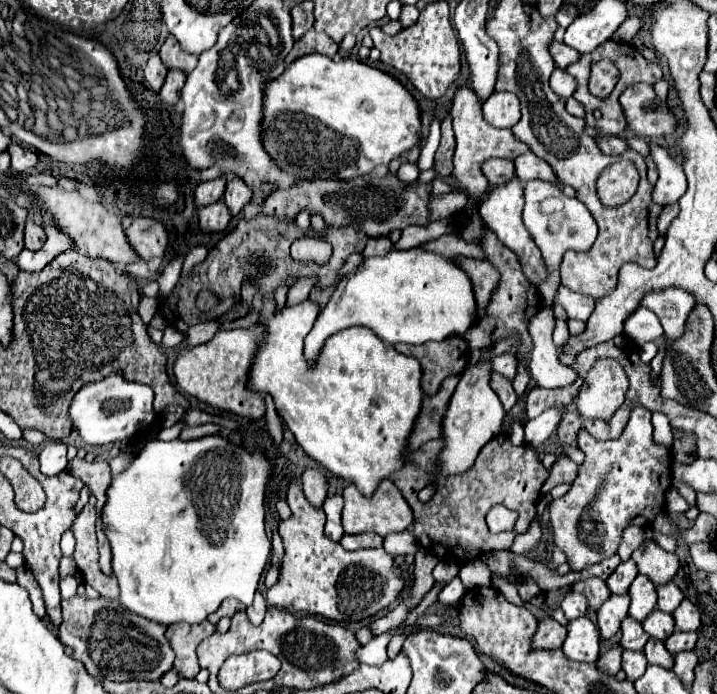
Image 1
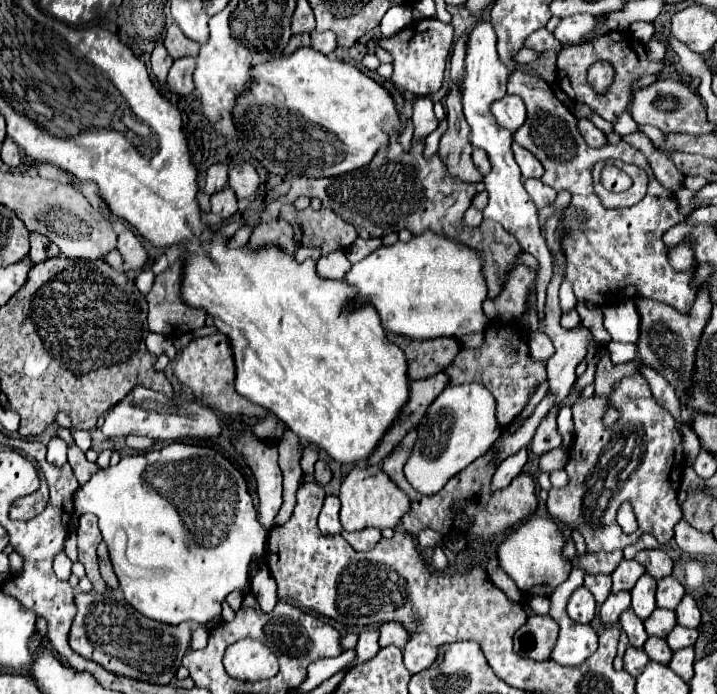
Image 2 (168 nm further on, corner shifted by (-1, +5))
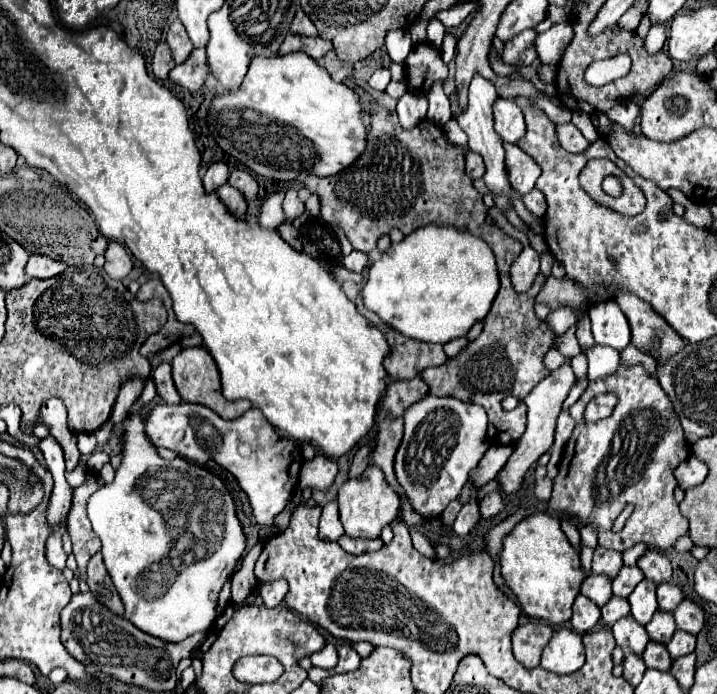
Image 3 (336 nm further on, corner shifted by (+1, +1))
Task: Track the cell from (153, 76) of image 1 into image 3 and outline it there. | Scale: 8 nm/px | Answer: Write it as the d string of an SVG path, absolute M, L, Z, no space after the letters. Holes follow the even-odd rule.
M161 42L157 48L155 48L155 54L153 54L153 62L151 62L151 68L153 68L153 76L157 80L165 80L169 76L169 72L173 70L175 62L173 62L173 56L171 56L171 50L167 46L167 42Z

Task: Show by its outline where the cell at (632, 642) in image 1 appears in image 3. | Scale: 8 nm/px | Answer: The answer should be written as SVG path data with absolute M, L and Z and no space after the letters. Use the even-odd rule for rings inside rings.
M625 616L613 624L613 636L617 646L635 654L641 654L649 642L647 630L641 624L637 624L631 616Z

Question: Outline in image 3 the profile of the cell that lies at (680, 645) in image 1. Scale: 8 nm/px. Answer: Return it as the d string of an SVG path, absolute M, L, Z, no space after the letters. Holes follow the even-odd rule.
M677 630L673 634L673 638L671 638L671 642L667 644L667 650L669 650L673 660L681 658L681 656L687 656L687 654L691 654L695 650L695 636Z

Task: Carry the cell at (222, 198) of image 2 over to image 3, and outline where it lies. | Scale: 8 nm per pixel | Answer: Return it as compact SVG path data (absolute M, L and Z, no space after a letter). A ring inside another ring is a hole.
M223 184L221 188L217 188L217 194L223 200L223 204L229 208L229 212L233 212L237 218L243 218L245 216L247 202L241 196L241 192L237 192L237 188L233 188L231 184Z

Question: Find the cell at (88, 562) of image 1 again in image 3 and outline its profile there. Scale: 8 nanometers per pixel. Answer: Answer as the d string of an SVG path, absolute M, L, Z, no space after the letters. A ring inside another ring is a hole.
M87 470L87 480L79 488L73 488L73 504L67 514L67 532L73 542L73 554L79 564L79 574L83 578L87 578L85 570L87 570L89 558L101 550L101 542L91 528L91 522L87 518L87 508L85 508L89 496L97 492L101 484L105 484L103 478L97 472Z

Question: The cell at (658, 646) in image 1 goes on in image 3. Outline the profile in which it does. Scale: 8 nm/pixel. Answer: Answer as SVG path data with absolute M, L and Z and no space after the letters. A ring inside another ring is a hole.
M649 642L645 652L641 654L643 662L647 664L647 668L657 668L657 670L669 670L671 668L671 658L665 646L657 644L657 642Z

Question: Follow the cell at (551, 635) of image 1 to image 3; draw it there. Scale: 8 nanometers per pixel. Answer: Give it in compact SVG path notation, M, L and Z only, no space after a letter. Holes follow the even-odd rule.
M541 622L517 626L513 632L513 654L525 668L539 666L541 652L553 636L553 628Z

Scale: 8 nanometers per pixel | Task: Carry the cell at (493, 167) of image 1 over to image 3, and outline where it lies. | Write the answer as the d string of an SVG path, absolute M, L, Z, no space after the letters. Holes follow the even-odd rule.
M469 150L469 152L465 154L465 172L467 172L467 176L473 178L473 180L483 178L483 174L485 174L483 158L481 158L479 154L475 154L475 152Z

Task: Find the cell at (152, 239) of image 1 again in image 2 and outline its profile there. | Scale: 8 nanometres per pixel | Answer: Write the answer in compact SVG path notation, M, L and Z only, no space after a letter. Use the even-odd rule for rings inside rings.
M123 230L119 234L117 250L123 254L123 260L125 260L123 268L125 270L139 270L149 260L149 254L143 246L143 240L133 230Z

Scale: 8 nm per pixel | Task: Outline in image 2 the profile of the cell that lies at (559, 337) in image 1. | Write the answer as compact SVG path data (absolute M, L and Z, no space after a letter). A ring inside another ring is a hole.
M563 280L561 282L561 288L559 288L559 304L561 304L561 310L563 312L573 310L575 304L577 304L577 298L575 298L575 294L571 290L571 284L567 280Z

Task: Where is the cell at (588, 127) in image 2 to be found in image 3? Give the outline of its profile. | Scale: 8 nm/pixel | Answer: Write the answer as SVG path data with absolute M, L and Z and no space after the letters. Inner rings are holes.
M571 122L557 126L557 140L559 140L561 148L565 148L571 154L579 154L589 148L589 142L583 138L583 134Z

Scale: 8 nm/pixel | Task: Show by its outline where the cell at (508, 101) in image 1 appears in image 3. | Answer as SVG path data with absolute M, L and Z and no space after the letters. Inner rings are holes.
M499 98L493 104L493 120L495 120L495 132L501 136L503 142L515 144L525 136L525 118L521 108L513 100Z

